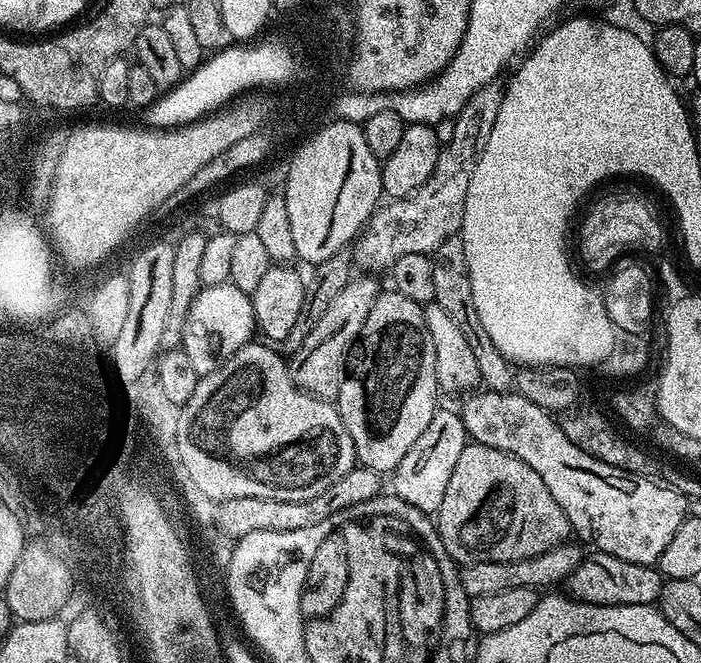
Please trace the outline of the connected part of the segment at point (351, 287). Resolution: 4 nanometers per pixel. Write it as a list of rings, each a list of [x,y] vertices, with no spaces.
[[[360,274],[349,280],[342,294],[330,302],[326,314],[318,318],[318,326],[306,334],[306,342],[302,342],[300,349],[291,357],[292,380],[308,395],[317,396],[320,400],[335,401],[346,375],[344,363],[348,360],[348,351],[351,348],[353,351],[354,342],[359,341],[366,314],[370,314],[370,306],[374,306],[376,297],[382,291],[382,285],[376,280],[379,279],[372,274]]]

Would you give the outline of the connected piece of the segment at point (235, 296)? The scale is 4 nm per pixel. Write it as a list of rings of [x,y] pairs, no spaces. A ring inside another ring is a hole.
[[[233,284],[201,287],[184,319],[182,348],[199,377],[218,370],[218,366],[246,346],[257,331],[256,315],[252,309],[252,297],[238,290]],[[253,332],[253,336],[252,336]]]

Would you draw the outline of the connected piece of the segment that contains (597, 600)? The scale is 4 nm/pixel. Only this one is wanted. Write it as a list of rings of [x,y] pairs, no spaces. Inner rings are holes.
[[[593,551],[591,555],[585,555],[580,565],[568,576],[566,592],[572,599],[587,604],[633,604],[634,606],[655,605],[659,601],[666,583],[666,578],[661,574],[659,567],[622,562],[622,558],[614,558],[605,552]]]

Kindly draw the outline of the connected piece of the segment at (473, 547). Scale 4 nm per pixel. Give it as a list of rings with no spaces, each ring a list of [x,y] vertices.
[[[469,442],[464,445],[450,482],[446,486],[446,495],[442,497],[442,506],[434,513],[436,529],[442,538],[442,546],[457,565],[477,564],[478,562],[514,562],[522,558],[534,558],[543,552],[549,552],[554,546],[569,539],[568,519],[554,502],[554,494],[546,490],[546,482],[518,458],[494,446]]]

